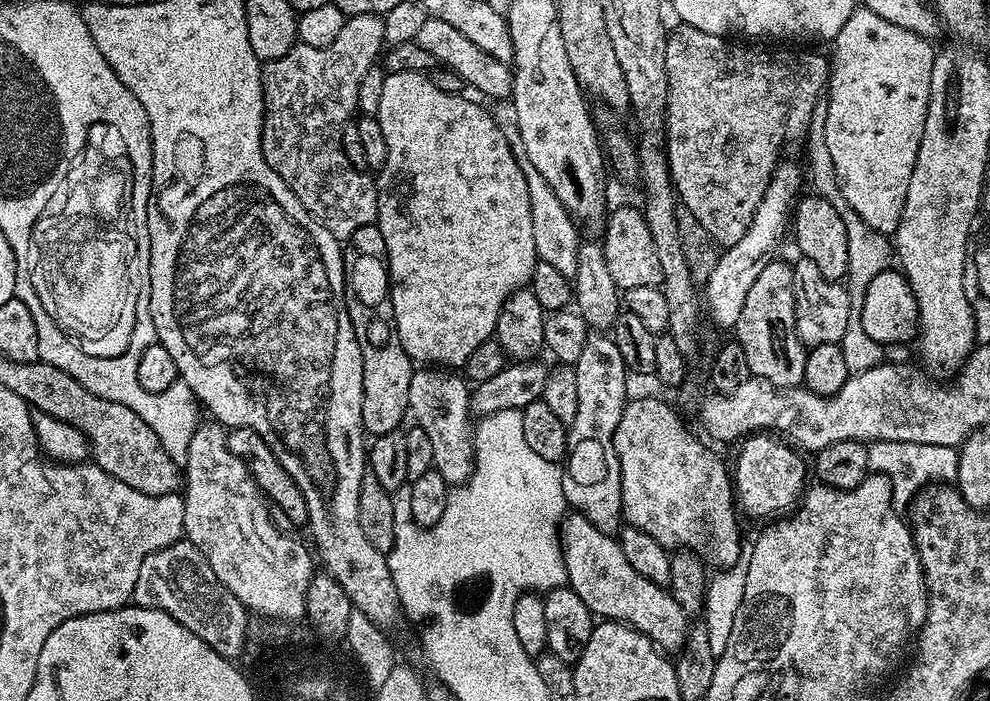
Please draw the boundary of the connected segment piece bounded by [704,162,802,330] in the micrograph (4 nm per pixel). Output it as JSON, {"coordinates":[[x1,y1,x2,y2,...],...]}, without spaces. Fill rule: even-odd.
{"coordinates":[[782,162,777,165,771,182,767,184,766,194,755,208,754,218,747,228,745,234,738,242,725,247,719,253,719,258,704,285,704,300,710,316,715,324,720,328,733,329,742,312,743,303,754,286,755,279,762,274,764,266,774,259,777,255,776,248,790,224,792,203,795,201,795,194,802,178,802,170,798,167],[791,201,791,202,790,202],[706,291,706,294,705,294],[708,302,708,304,707,304]]}

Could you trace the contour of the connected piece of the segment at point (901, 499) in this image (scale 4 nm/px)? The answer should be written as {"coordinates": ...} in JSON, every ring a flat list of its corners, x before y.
{"coordinates":[[879,440,871,441,868,447,869,469,873,473,888,477,889,482,891,482,892,504,899,512,905,511,921,490,925,489,931,482,955,481,959,461,959,451,956,448,938,446,932,443,902,443,893,440]]}

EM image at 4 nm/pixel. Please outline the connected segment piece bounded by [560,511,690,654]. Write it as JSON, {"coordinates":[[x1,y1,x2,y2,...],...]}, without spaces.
{"coordinates":[[573,511,560,521,560,549,564,552,564,565,568,575,567,587,572,588,574,594,582,598,582,602,586,602,593,617,629,624,634,630,650,638,653,644,665,654,676,654,680,651,690,629,689,616,684,613,682,606,678,606,678,602,674,602,665,585,650,582,650,578,642,578,642,574,638,574,638,570,634,570,634,566,626,562,626,554,622,554,619,539,598,530,598,526,589,522,581,512]]}

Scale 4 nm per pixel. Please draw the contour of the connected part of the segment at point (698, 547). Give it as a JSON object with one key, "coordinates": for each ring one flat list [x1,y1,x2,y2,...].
{"coordinates":[[652,396,629,399,622,410,618,430,614,430,614,450,618,454,622,474,622,506,624,520,631,527,646,530,654,542,669,550,695,552,705,565,721,570,738,560,742,532,736,521,734,480,724,464,691,432,684,428,680,416,664,400]]}

